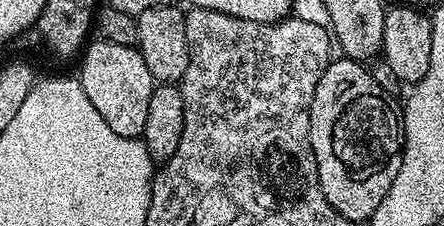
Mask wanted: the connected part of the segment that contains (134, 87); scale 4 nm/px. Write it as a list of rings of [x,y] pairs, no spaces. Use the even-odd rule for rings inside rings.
[[[99,38],[93,42],[81,52],[82,72],[77,72],[76,78],[88,101],[92,101],[96,113],[104,117],[108,129],[120,133],[120,137],[137,139],[144,133],[144,124],[148,121],[148,101],[152,101],[156,86],[152,73],[148,73],[148,65],[144,65],[144,57],[137,46],[112,45],[112,41]]]

